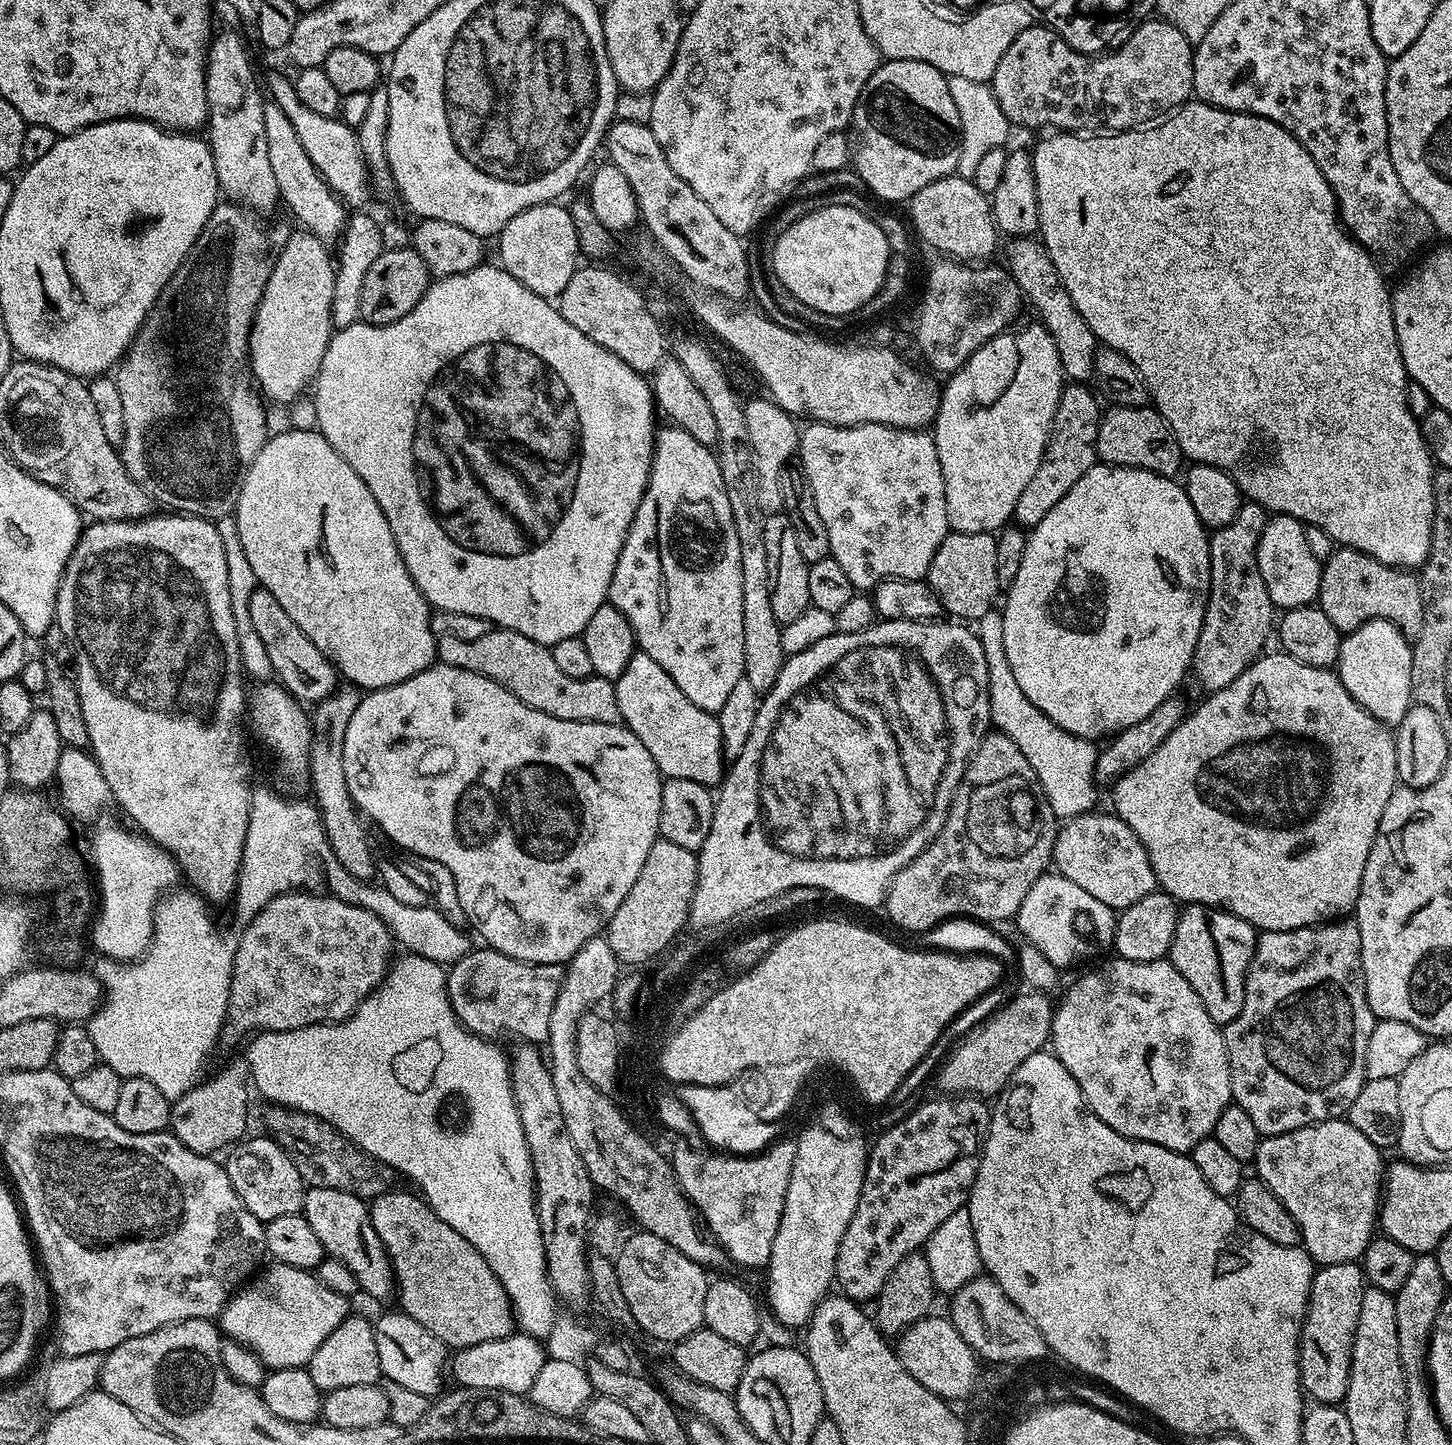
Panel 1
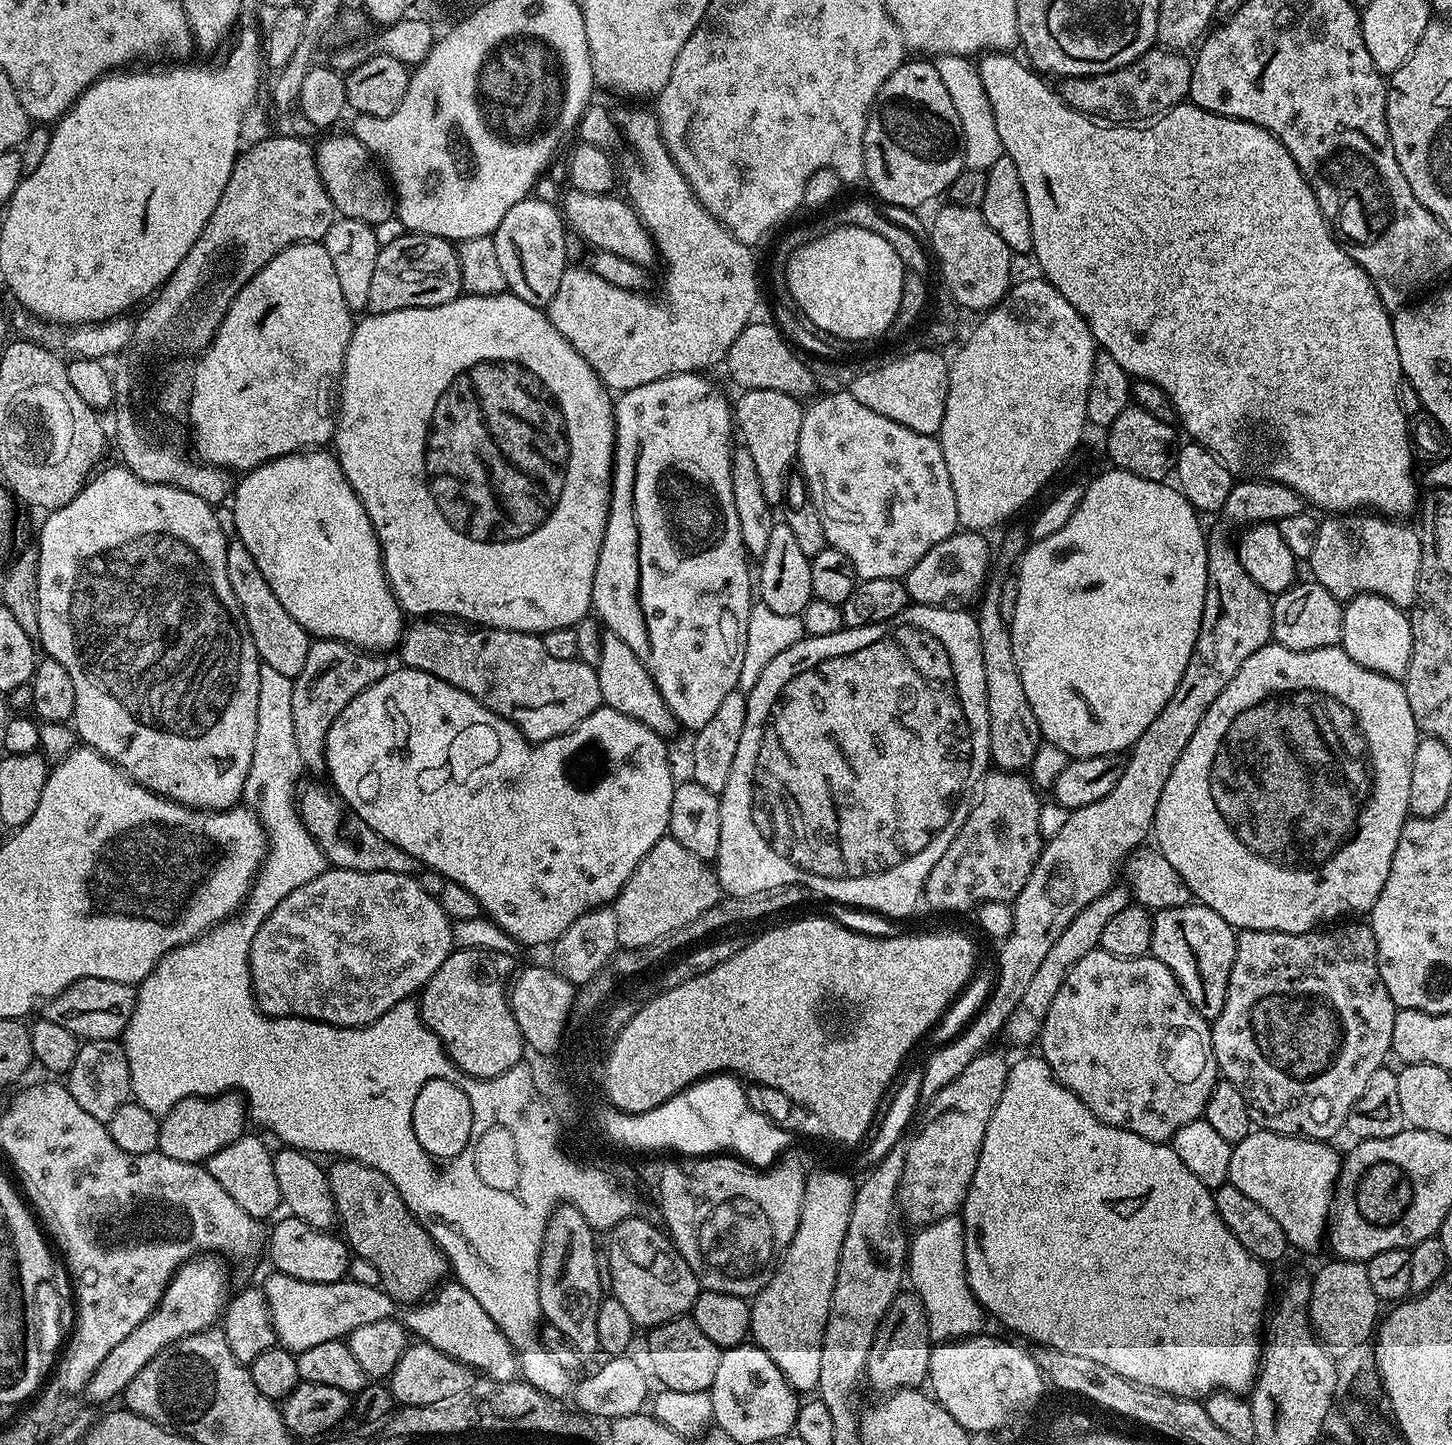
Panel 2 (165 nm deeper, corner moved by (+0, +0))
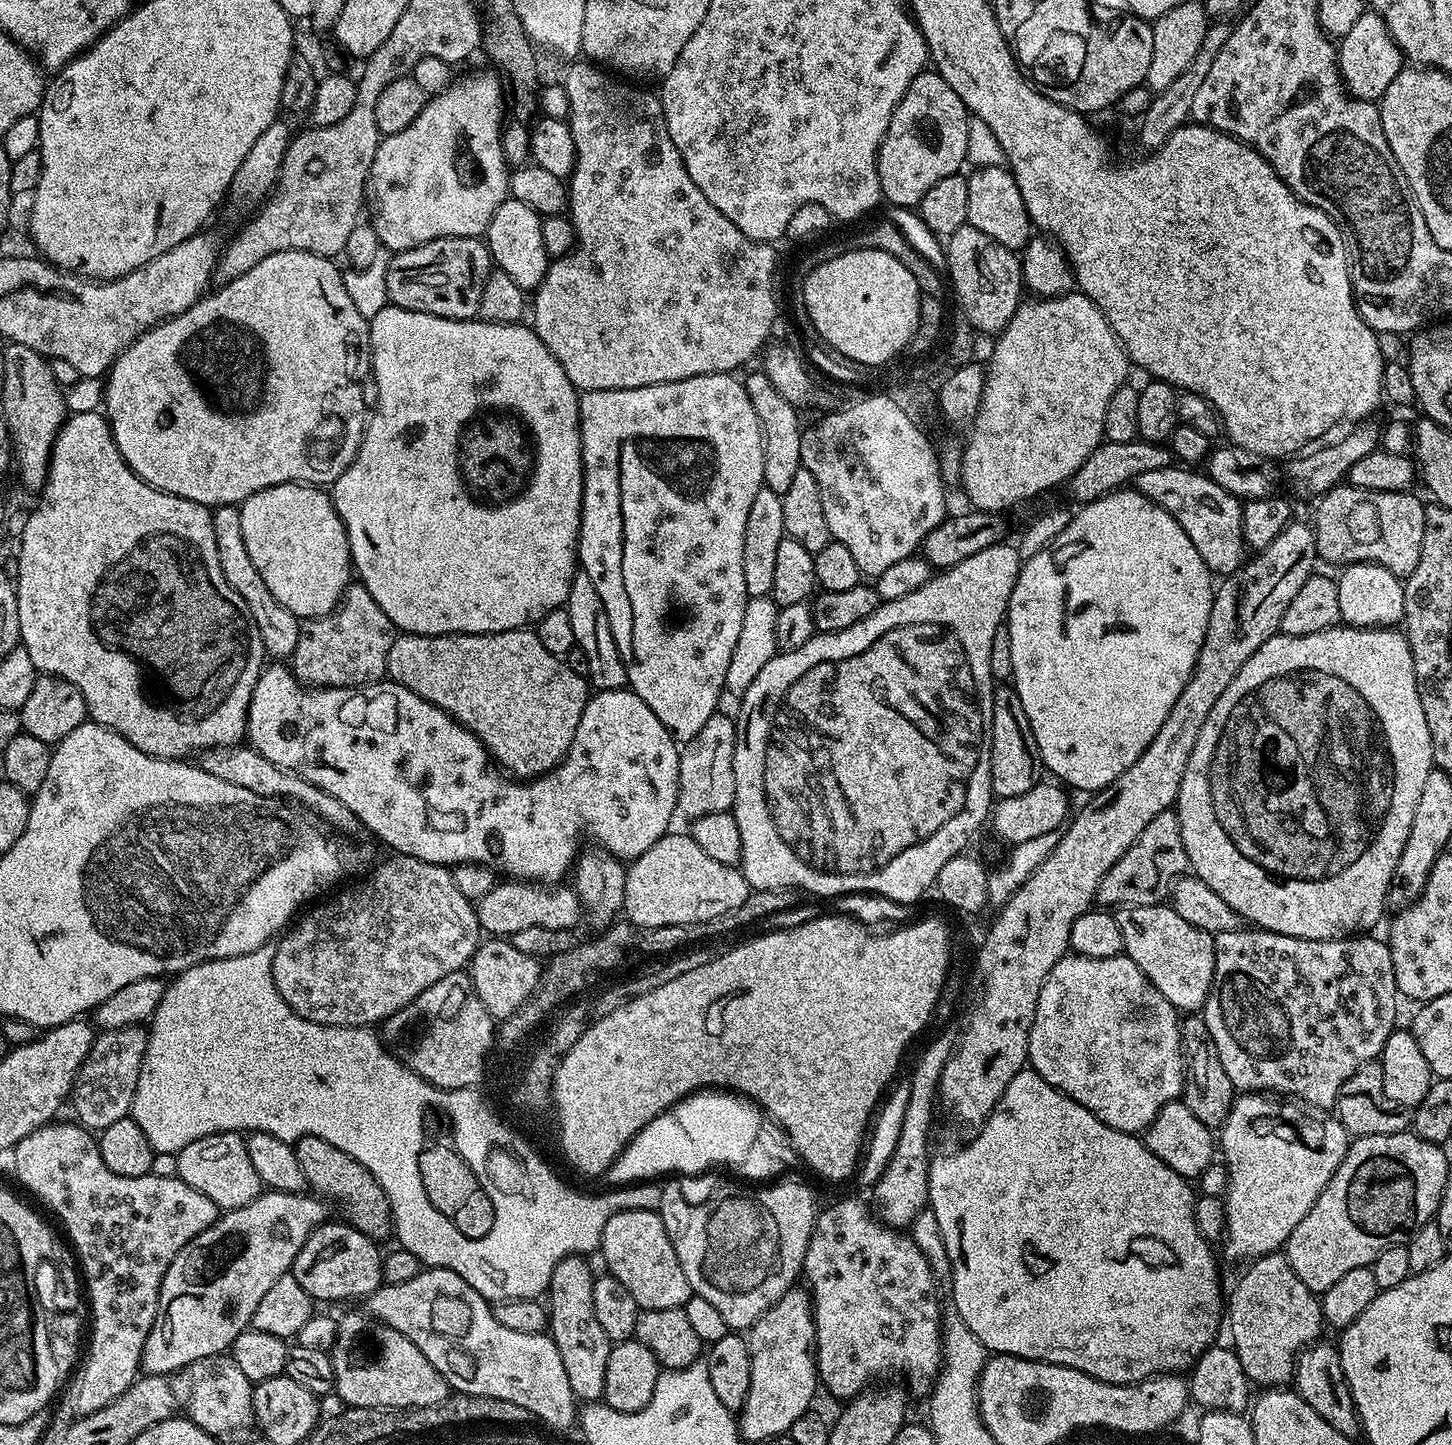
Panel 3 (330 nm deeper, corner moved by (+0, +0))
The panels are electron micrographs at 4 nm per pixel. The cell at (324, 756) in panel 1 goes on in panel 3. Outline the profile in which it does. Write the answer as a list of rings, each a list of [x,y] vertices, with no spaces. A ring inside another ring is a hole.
[[[353,582],[333,612],[301,623],[290,667],[296,679],[309,688],[365,688],[387,677],[386,658],[390,658],[390,646],[394,646],[397,635],[394,622],[370,598],[370,590],[364,584]]]

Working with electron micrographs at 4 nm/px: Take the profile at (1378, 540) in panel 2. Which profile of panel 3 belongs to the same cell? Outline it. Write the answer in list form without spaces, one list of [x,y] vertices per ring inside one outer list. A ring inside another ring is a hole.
[[[1337,486],[1315,501],[1316,555],[1328,564],[1377,564],[1401,578],[1411,576],[1422,554],[1425,501],[1406,492],[1371,492]]]

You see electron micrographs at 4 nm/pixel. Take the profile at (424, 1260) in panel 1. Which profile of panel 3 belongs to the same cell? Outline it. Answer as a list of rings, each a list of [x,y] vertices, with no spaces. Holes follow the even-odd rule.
[[[304,1136],[295,1141],[294,1147],[298,1166],[302,1166],[305,1185],[310,1186],[317,1197],[340,1204],[341,1210],[344,1211],[343,1219],[370,1239],[377,1242],[383,1242],[387,1236],[389,1239],[393,1226],[388,1195],[372,1177],[370,1170],[362,1166],[362,1162],[350,1158],[350,1154],[338,1150],[338,1146],[330,1146],[330,1142],[322,1142],[322,1138],[313,1136]]]

